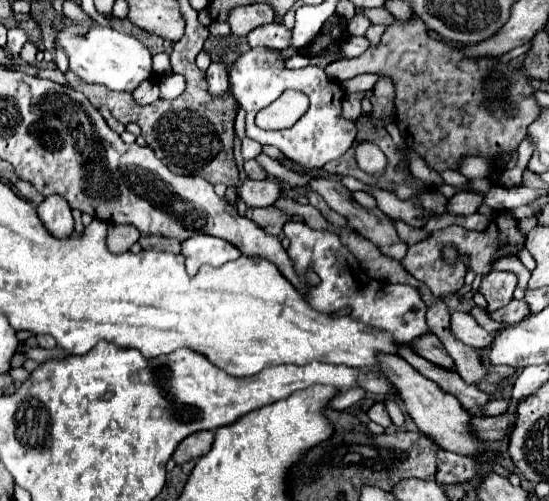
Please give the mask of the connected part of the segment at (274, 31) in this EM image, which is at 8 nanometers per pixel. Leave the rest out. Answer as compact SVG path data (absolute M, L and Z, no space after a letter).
M265 24L255 28L253 32L247 34L249 46L265 46L265 48L275 48L275 50L285 50L291 46L291 30L285 28L283 24Z

